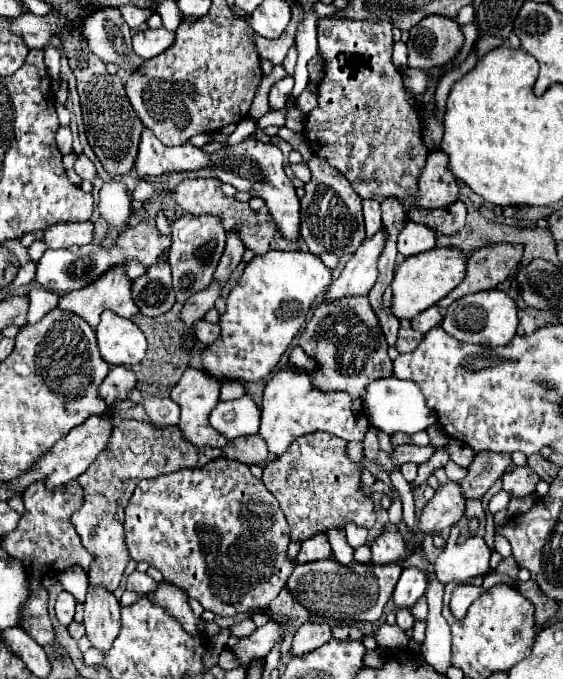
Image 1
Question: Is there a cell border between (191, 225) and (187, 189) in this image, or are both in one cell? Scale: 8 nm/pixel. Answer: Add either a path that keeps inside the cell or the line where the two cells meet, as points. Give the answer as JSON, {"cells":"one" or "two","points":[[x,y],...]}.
{"cells":"two","points":[[185,213],[193,214],[194,216],[204,214],[217,216],[220,218],[227,235]]}

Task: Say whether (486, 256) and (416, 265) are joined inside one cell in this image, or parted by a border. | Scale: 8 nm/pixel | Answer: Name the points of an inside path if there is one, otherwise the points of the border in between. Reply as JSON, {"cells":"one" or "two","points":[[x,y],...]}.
{"cells":"two","points":[[438,305],[438,302],[442,298],[444,298],[444,296],[447,296],[464,279],[465,261],[467,255]]}

